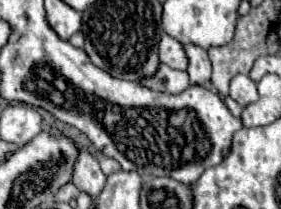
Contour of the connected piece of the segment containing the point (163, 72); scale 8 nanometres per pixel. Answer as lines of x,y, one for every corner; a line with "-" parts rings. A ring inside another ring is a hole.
159,64
155,76
147,76
147,80
139,80
139,84
155,92
179,94
185,88
189,88
189,76
183,70
175,70
175,68
169,68
167,64

